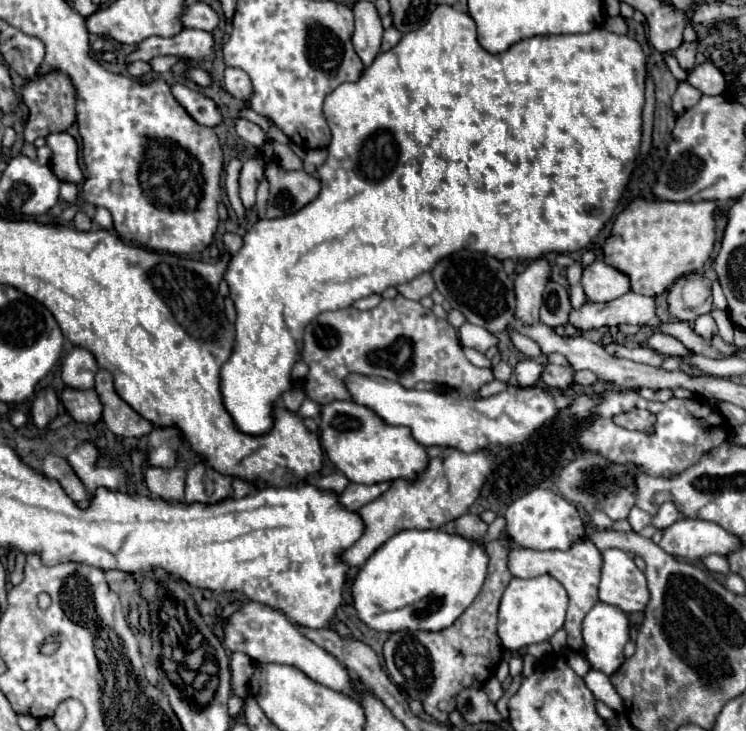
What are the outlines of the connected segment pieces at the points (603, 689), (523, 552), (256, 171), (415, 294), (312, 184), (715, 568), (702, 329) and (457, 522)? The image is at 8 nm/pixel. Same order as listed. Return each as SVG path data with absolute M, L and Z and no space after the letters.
M590 669L588 675L584 677L584 683L592 691L592 695L598 701L604 701L612 711L616 711L616 713L622 713L624 711L622 699L620 699L620 695L616 695L616 689L612 687L608 675L604 675L604 673L596 671L596 669Z
M582 539L568 551L532 551L532 549L514 547L508 555L508 569L514 577L530 579L530 577L540 577L540 575L552 575L558 583L562 583L562 587L566 589L566 593L570 597L568 615L566 615L566 623L564 623L564 631L568 635L566 637L568 647L572 651L584 653L582 621L584 621L586 613L598 603L598 583L600 583L600 571L602 571L602 553L598 551L598 547L588 539Z
M244 159L244 167L240 171L240 199L246 209L252 209L256 203L256 187L264 177L264 167L258 159Z
M424 273L424 275L412 279L410 283L402 283L402 285L398 285L396 289L398 289L398 293L404 295L406 299L420 301L422 297L430 295L430 293L436 289L436 283L434 283L434 279L432 279L430 273Z
M276 161L266 165L266 179L270 183L268 219L278 219L300 211L320 193L320 181L306 171L286 171Z
M708 555L708 559L704 559L704 565L712 573L720 573L720 575L728 575L730 573L728 559L722 557L722 555Z
M710 313L706 315L700 315L696 321L694 321L694 331L698 335L704 335L704 337L712 337L718 333L718 327L716 327L716 321Z
M466 513L458 519L454 519L454 529L458 535L462 537L468 537L468 539L476 539L476 541L482 541L488 525L480 519L480 515L472 515L472 513Z

